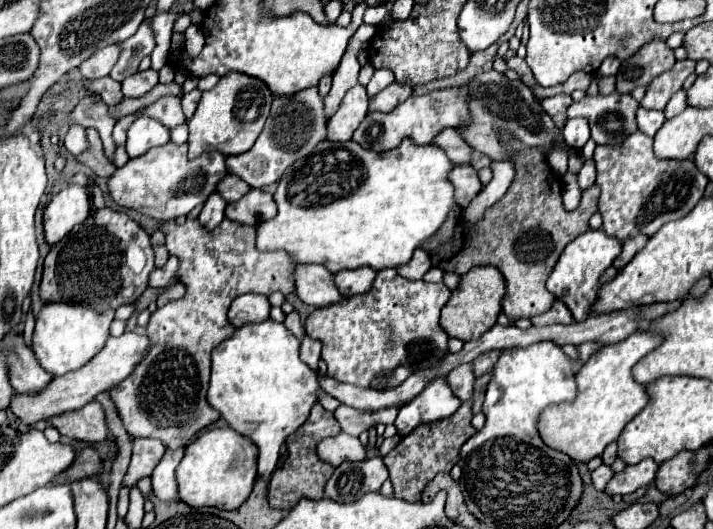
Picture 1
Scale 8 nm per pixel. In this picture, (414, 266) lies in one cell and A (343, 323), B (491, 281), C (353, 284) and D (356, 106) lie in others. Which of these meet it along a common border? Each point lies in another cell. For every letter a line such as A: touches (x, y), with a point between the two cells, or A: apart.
A: touches (406, 278)
B: apart
C: apart
D: apart

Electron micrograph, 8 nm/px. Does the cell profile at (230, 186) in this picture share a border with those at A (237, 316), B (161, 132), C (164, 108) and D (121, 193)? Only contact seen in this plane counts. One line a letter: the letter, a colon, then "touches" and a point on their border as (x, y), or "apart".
A: apart
B: apart
C: apart
D: touches (220, 180)

